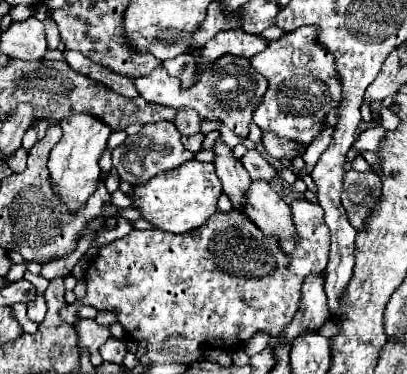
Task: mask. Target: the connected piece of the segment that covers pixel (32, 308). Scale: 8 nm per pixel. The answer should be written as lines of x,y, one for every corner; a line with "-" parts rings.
37,295
33,301
27,303
27,315
31,321
41,323
45,319
45,313
47,313
47,305
45,305
43,295

